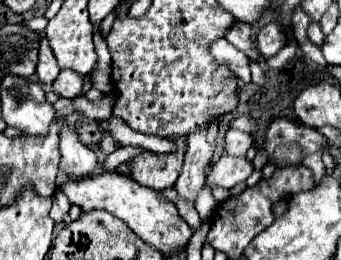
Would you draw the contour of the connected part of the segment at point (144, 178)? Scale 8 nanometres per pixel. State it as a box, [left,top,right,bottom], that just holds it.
[131,137,187,189]

